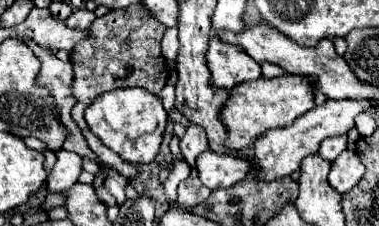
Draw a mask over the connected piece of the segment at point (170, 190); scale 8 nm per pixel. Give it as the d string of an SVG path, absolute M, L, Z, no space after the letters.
M174 160L170 174L164 184L164 190L169 203L177 199L177 187L179 183L190 175L190 167L185 161Z

